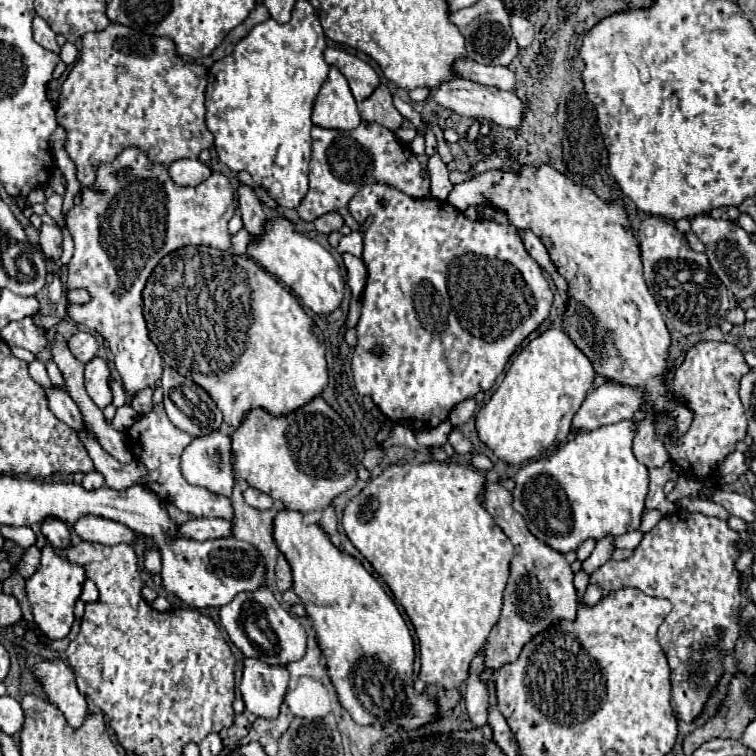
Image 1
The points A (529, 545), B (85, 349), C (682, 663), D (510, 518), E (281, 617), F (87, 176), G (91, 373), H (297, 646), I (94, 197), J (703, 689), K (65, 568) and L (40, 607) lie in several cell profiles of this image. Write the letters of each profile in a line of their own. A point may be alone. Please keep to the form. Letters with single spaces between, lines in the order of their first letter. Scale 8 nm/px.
A D
B
C J
E H
F
G
I
K L

